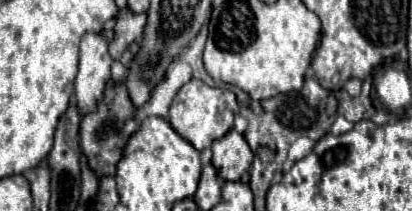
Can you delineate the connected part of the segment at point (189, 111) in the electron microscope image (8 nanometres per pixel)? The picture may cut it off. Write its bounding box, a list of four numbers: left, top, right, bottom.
[168,79,238,151]

